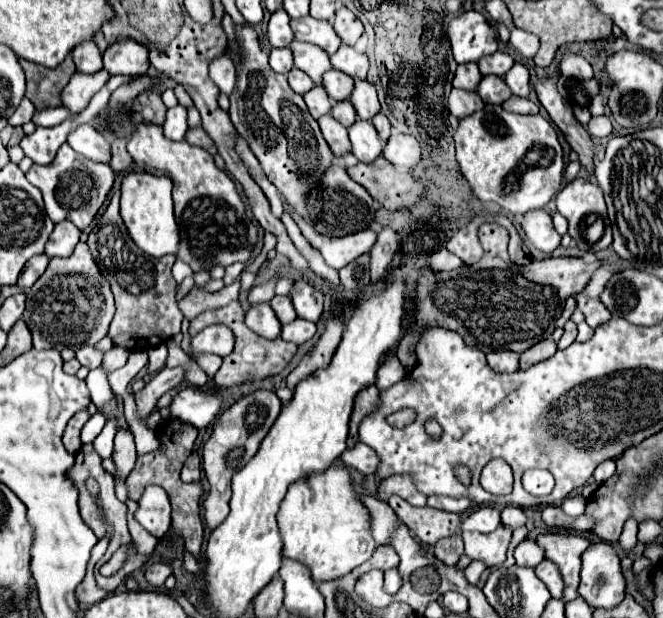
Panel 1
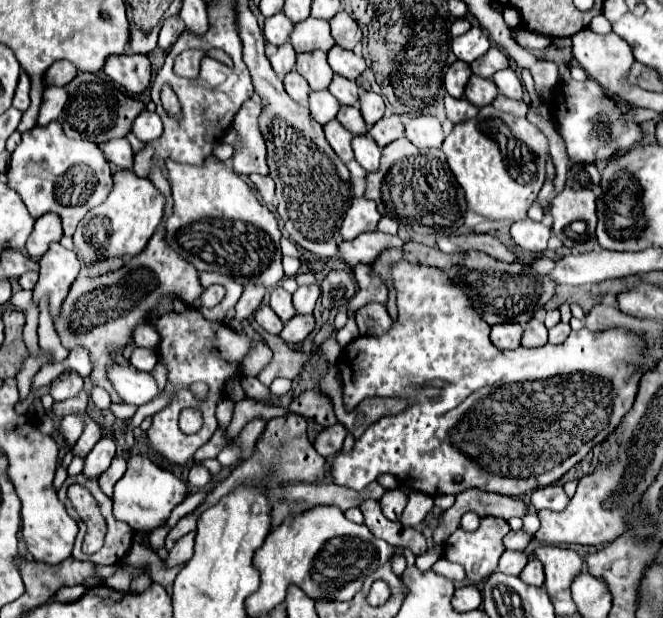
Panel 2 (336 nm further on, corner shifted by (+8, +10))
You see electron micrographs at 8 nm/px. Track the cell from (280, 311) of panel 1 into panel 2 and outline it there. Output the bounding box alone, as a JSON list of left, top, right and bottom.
[269,287,297,323]

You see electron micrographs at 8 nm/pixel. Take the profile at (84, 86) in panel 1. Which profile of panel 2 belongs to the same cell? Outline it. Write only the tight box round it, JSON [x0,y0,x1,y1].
[37,85,67,125]

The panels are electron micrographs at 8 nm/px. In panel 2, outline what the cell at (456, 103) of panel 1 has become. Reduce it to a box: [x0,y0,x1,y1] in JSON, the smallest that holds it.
[445,95,477,123]

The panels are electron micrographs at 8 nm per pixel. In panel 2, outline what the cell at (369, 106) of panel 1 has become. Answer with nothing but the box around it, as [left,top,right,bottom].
[359,91,385,127]

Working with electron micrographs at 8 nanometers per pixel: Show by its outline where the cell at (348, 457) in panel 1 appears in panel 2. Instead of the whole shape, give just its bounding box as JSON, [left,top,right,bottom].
[315,423,347,457]

